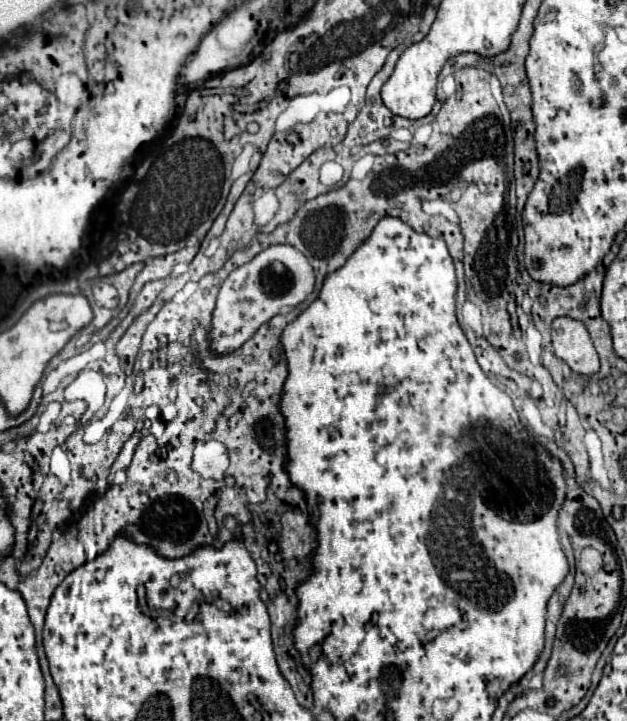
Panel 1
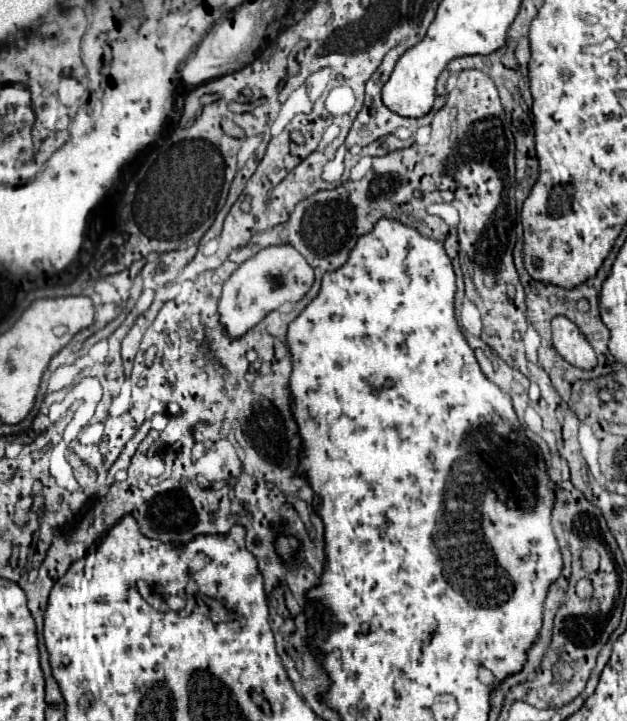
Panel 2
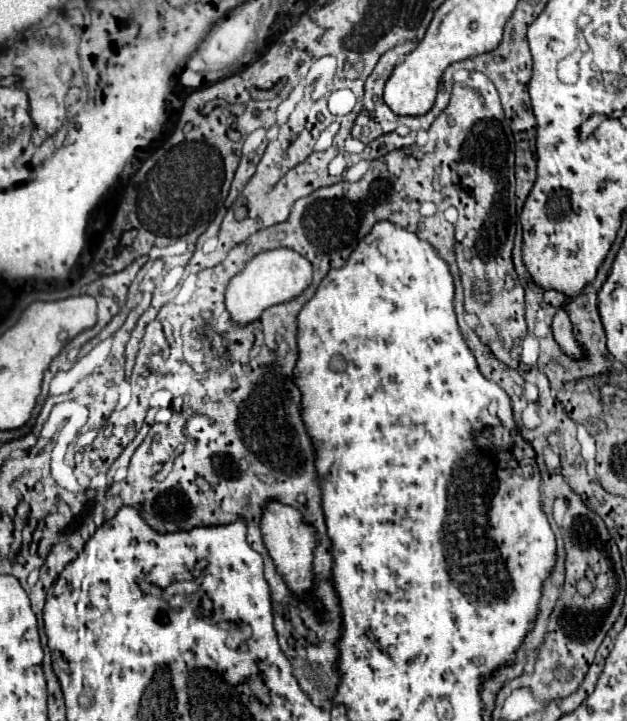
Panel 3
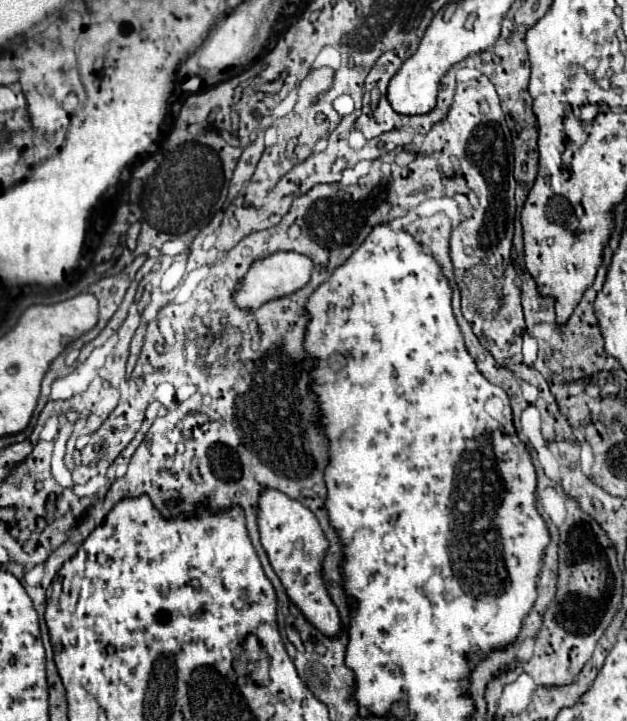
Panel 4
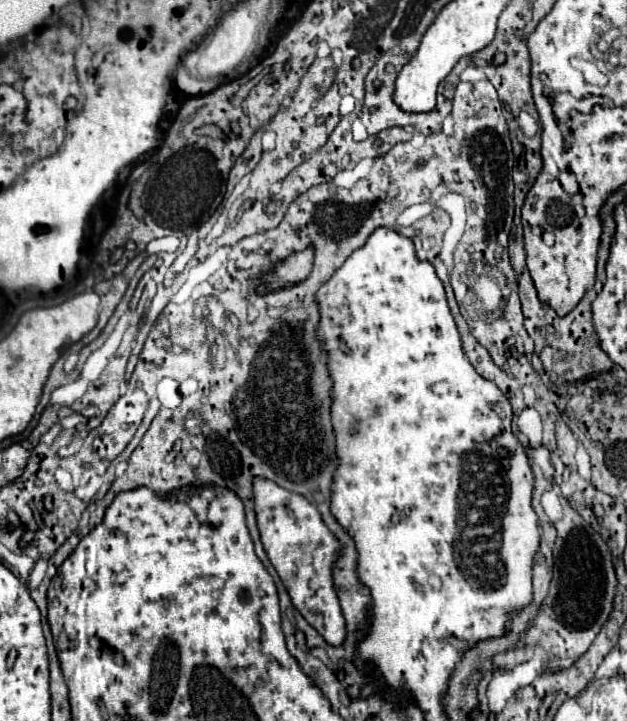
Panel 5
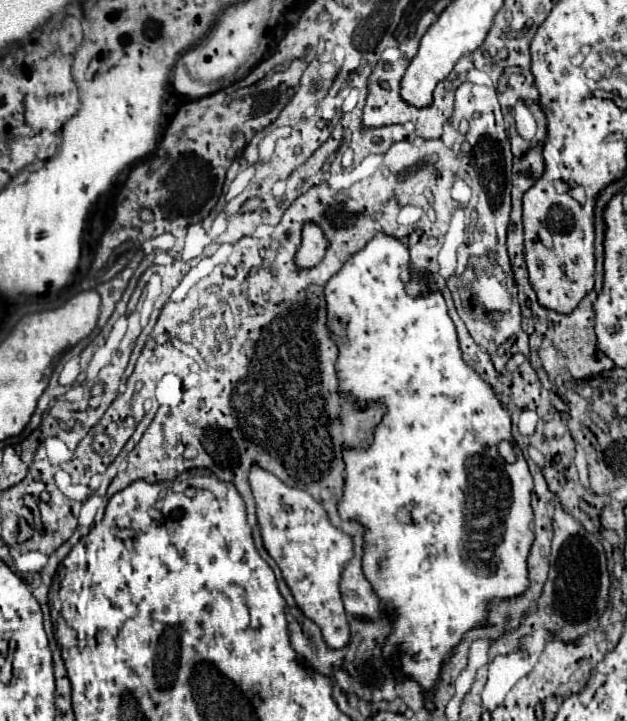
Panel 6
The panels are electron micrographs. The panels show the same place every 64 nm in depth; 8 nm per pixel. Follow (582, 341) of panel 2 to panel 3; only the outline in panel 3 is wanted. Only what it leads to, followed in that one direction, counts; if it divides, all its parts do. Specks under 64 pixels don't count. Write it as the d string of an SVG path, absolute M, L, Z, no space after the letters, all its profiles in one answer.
M558 310L556 312L554 322L552 322L552 332L554 332L556 342L560 344L560 348L568 356L582 358L582 348L580 348L580 344L576 342L574 334L572 334L572 324L570 324L570 318L568 318L568 312L566 310Z

